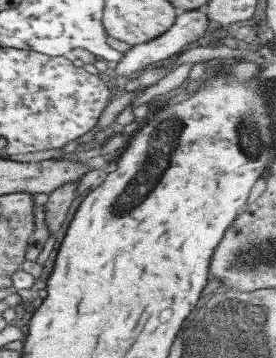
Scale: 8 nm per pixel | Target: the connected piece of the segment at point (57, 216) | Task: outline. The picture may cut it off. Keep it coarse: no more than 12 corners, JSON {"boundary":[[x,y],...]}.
{"boundary":[[79,181],[48,194],[43,210],[49,236],[61,230]]}

